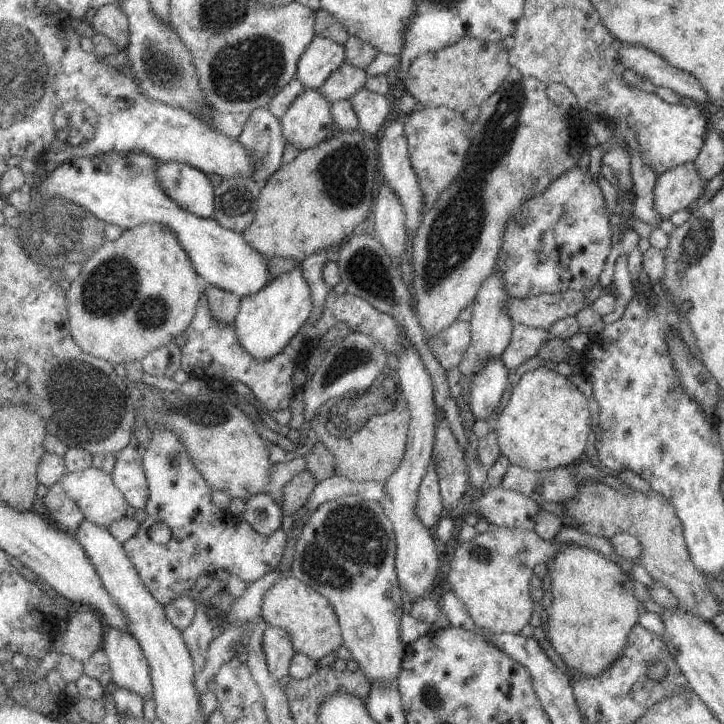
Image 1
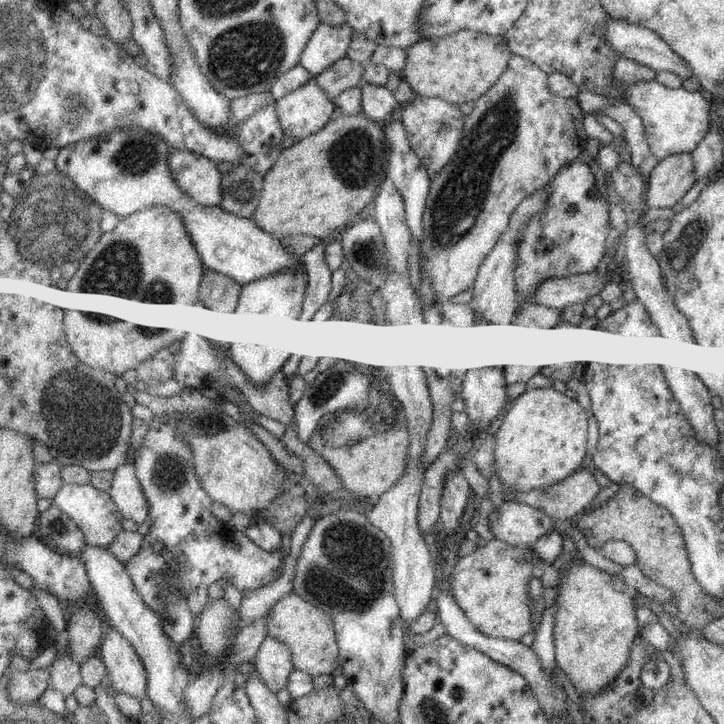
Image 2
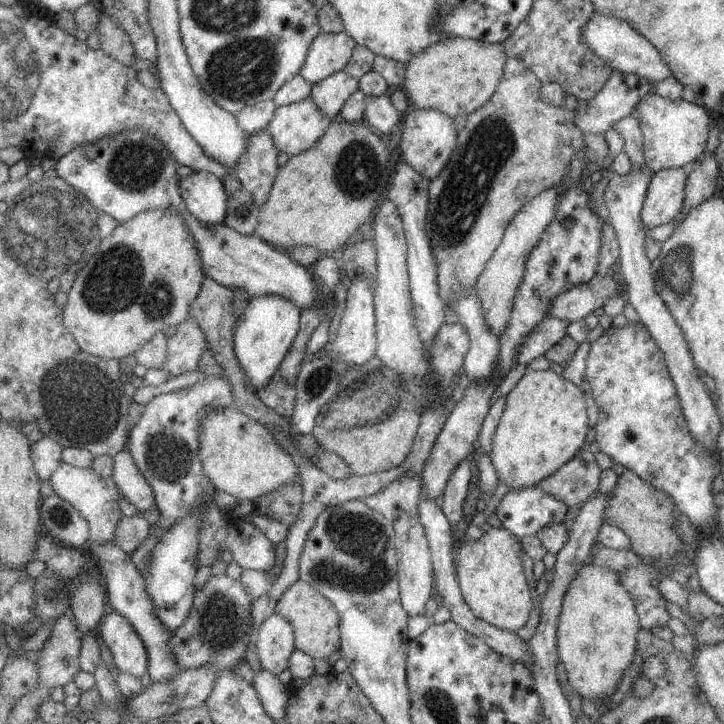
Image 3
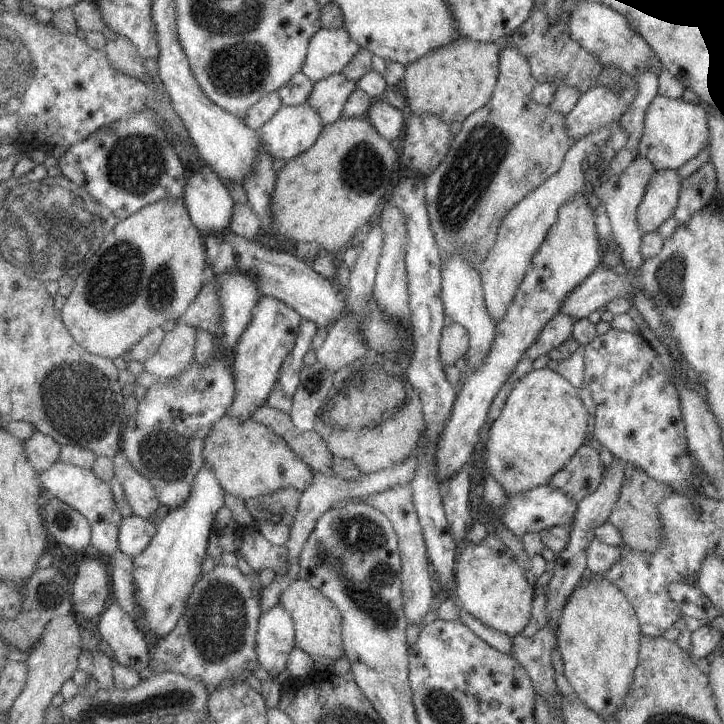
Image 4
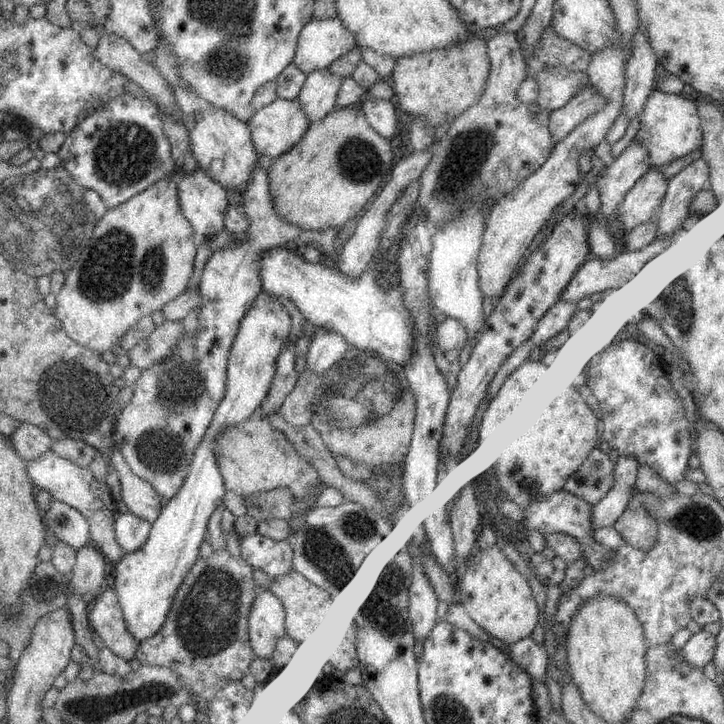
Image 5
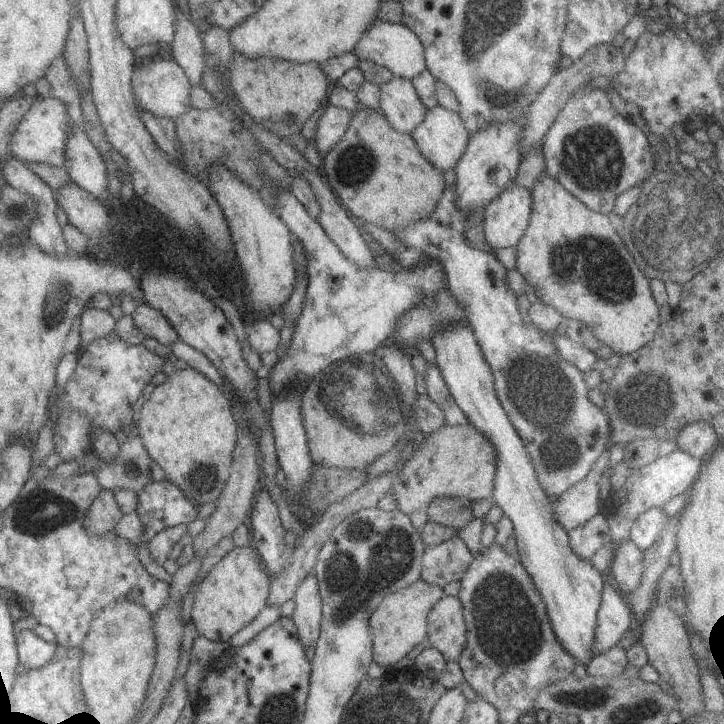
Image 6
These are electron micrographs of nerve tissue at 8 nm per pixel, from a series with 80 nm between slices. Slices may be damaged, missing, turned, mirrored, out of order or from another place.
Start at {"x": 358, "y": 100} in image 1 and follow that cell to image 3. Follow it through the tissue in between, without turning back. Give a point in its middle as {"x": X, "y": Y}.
{"x": 379, "y": 112}

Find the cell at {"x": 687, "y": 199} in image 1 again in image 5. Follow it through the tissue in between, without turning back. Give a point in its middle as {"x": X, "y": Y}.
{"x": 639, "y": 203}

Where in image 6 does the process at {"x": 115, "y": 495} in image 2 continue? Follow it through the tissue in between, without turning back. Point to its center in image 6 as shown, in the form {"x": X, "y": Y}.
{"x": 578, "y": 504}

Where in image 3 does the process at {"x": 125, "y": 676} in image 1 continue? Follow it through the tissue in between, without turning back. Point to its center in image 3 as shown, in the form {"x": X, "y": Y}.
{"x": 130, "y": 655}

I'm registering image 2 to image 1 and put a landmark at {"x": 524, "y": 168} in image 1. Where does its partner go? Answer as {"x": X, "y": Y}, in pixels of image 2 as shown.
{"x": 525, "y": 156}

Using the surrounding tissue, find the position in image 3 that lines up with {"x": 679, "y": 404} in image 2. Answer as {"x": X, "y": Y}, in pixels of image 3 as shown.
{"x": 680, "y": 392}

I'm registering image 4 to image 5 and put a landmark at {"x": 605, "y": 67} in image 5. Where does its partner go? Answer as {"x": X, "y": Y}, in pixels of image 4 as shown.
{"x": 609, "y": 71}

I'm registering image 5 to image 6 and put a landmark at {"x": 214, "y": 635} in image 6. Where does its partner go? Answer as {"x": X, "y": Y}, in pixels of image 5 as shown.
{"x": 514, "y": 639}

